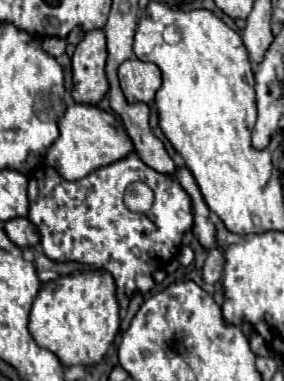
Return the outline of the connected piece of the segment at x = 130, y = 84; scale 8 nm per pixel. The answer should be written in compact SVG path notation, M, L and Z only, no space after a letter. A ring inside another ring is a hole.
M136 57L120 65L118 77L126 101L130 103L152 103L160 89L160 69L154 63L140 61Z

